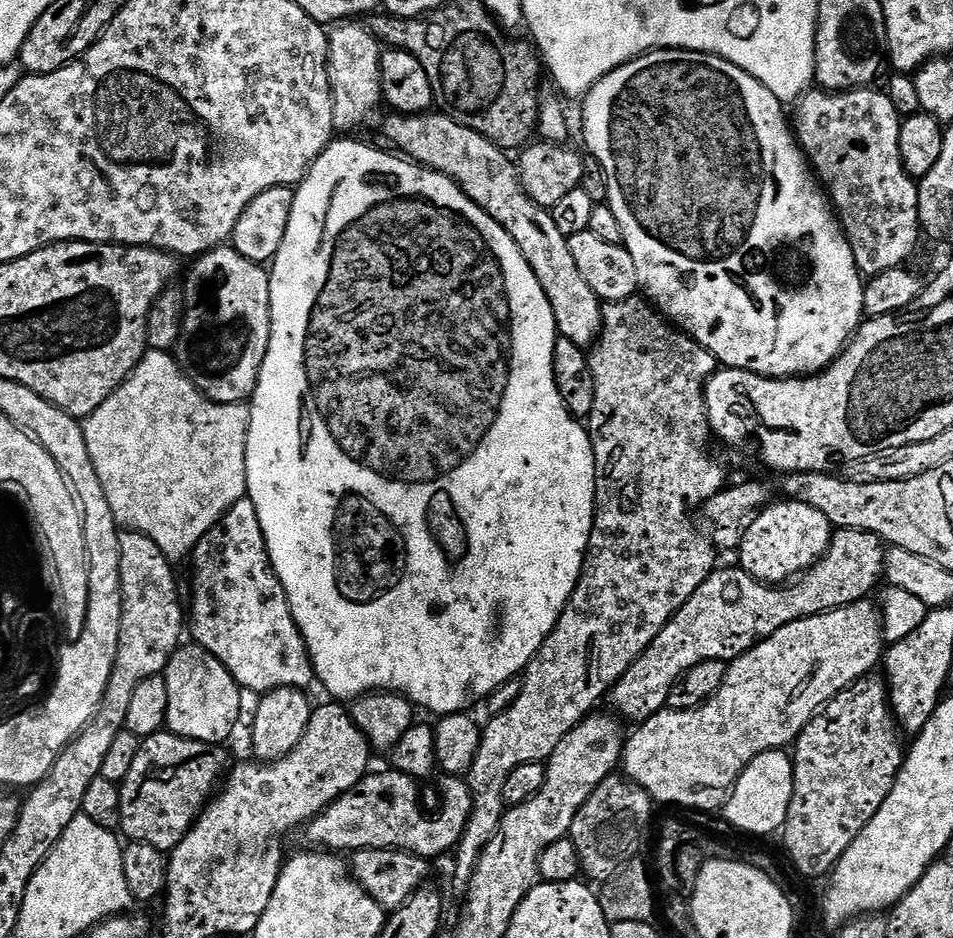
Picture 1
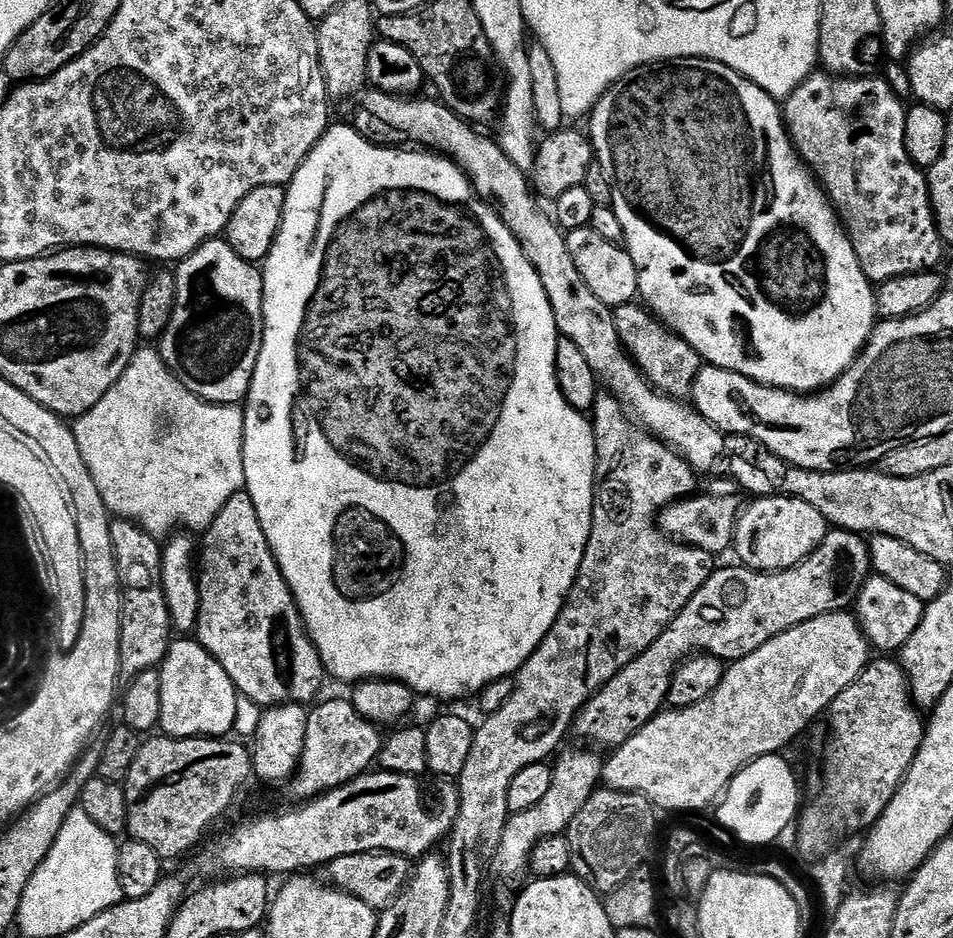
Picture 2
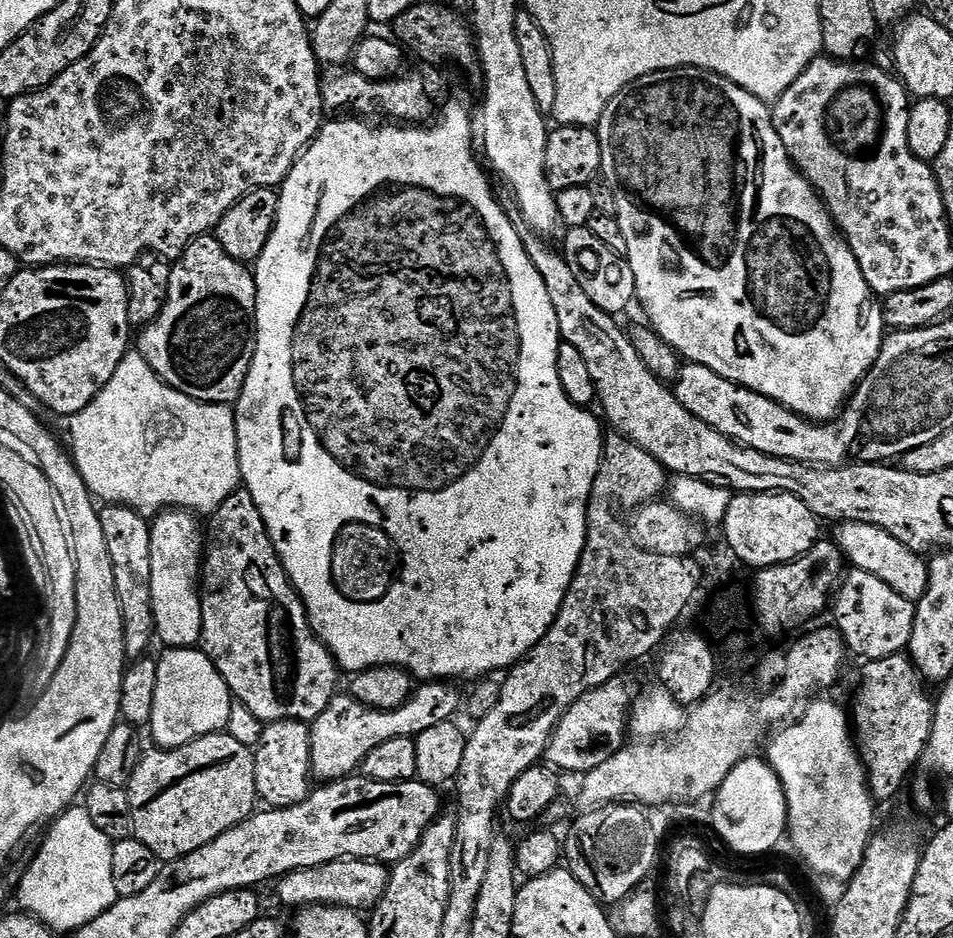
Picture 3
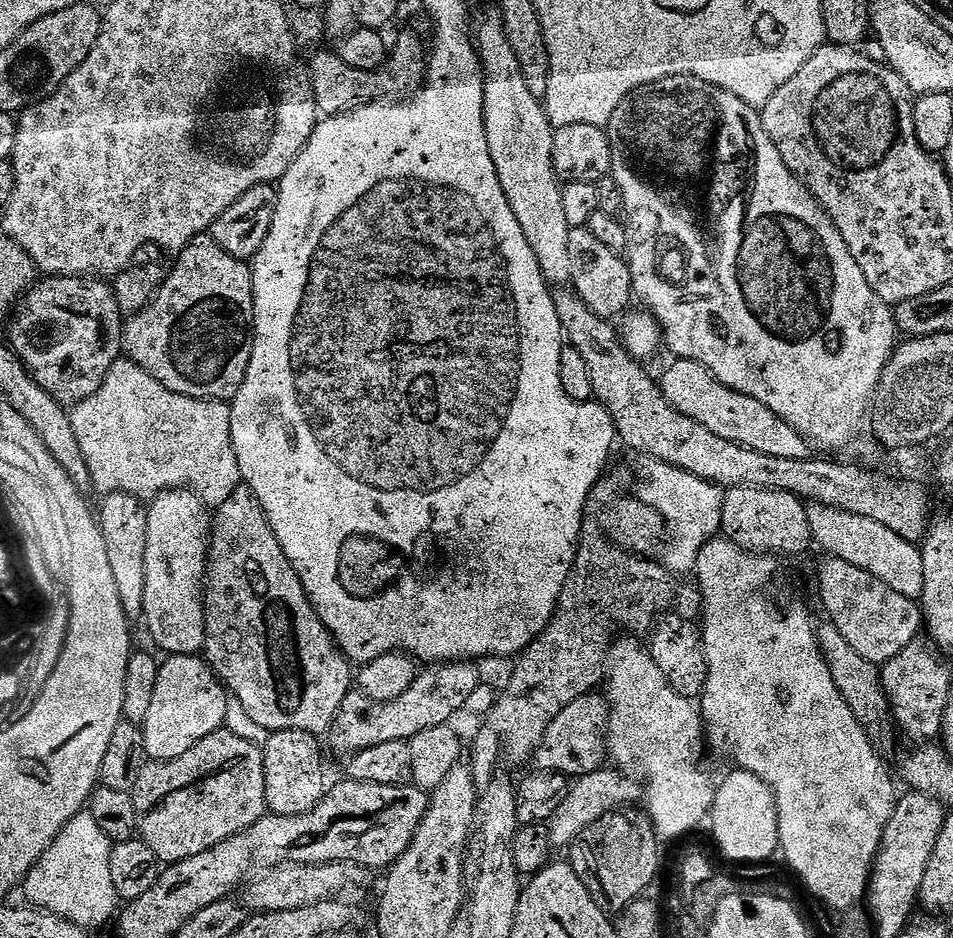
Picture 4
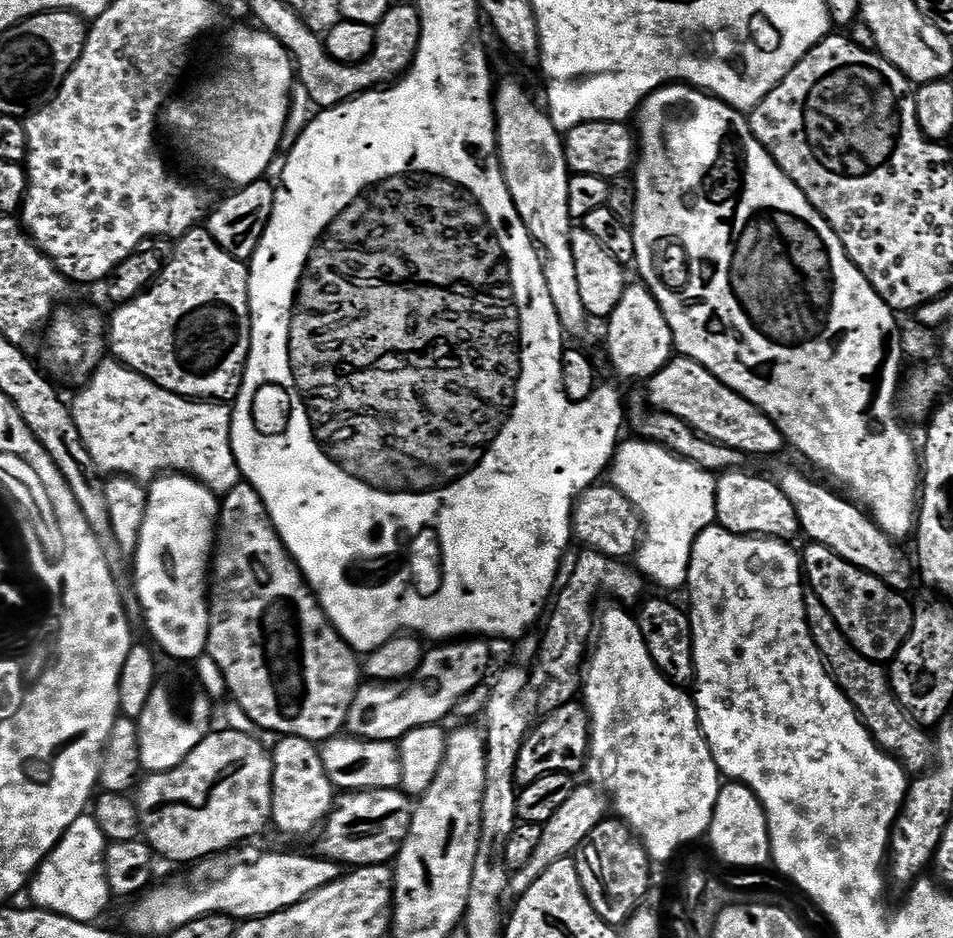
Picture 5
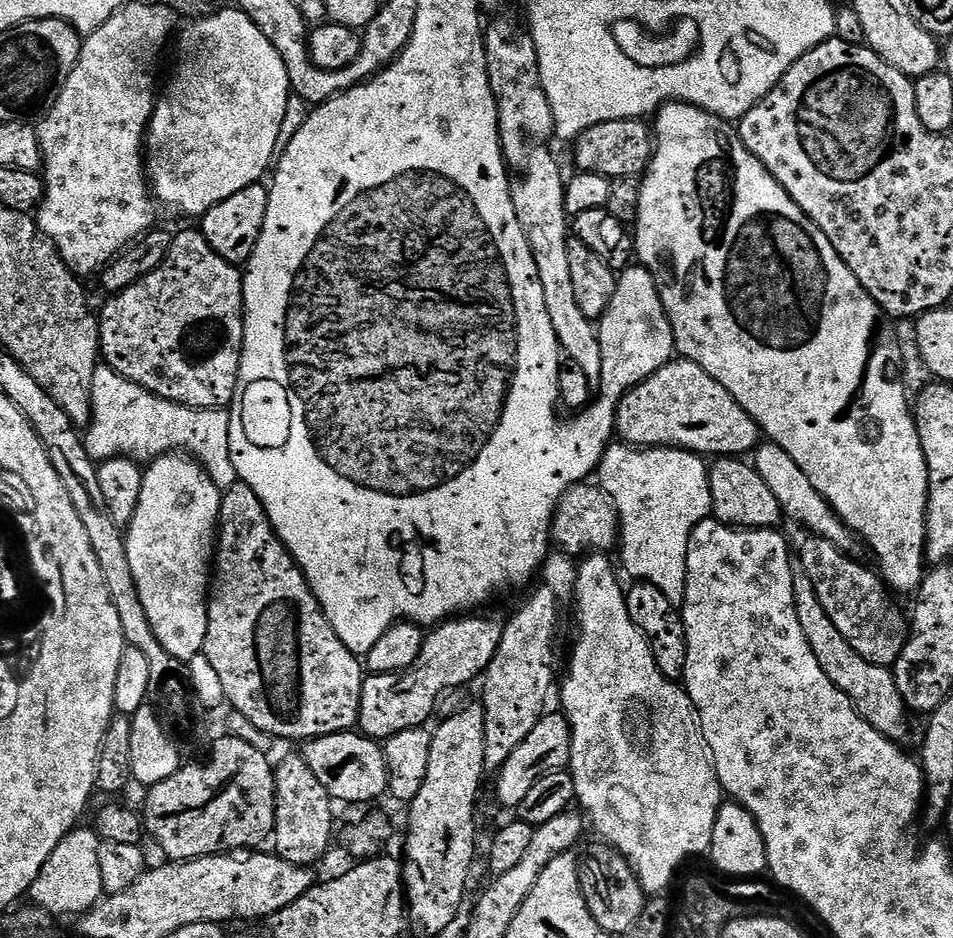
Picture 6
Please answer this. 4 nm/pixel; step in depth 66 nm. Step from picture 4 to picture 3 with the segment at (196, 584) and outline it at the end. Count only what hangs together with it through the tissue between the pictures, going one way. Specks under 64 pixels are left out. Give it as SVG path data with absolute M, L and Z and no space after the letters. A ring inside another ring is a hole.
M174 508L151 521L152 565L150 590L156 622L156 636L168 648L194 648L202 634L202 569L206 532L193 513Z

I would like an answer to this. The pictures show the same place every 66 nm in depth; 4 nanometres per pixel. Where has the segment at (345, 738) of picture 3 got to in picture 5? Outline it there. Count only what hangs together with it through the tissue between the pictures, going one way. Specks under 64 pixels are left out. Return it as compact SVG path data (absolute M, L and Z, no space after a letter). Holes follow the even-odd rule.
M460 638L432 646L424 653L420 669L405 680L364 682L354 694L354 702L344 723L347 735L358 740L400 741L410 730L440 724L455 713L458 702L470 690L485 683L492 648L484 638Z

